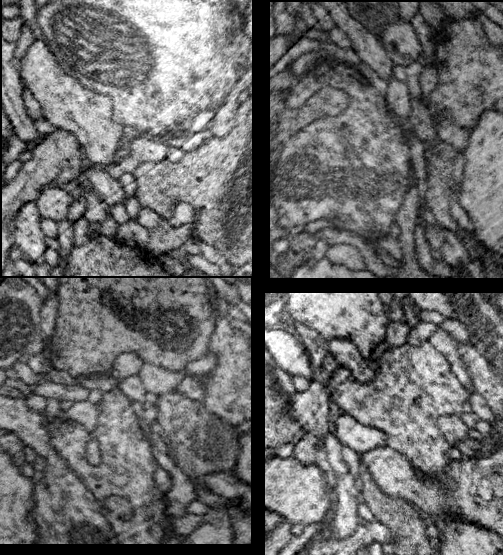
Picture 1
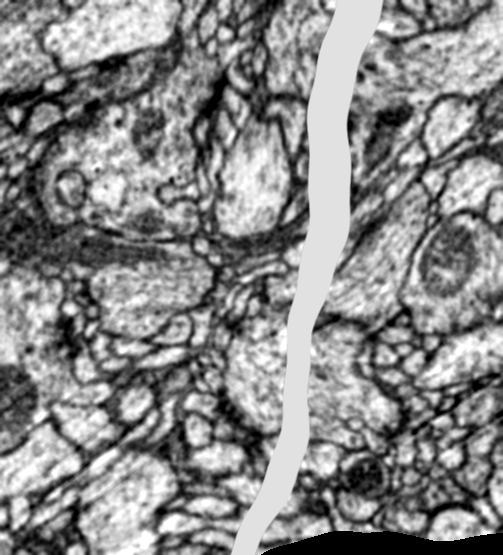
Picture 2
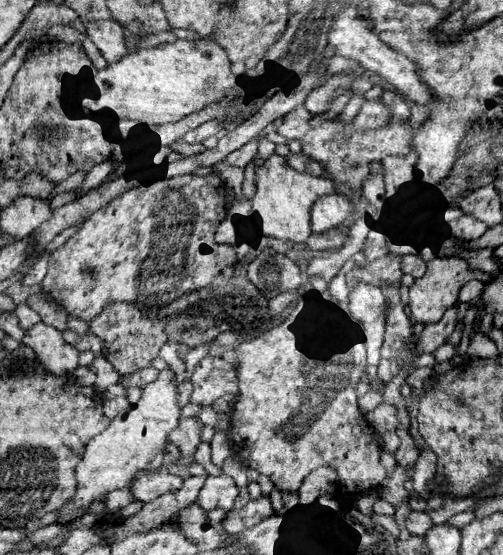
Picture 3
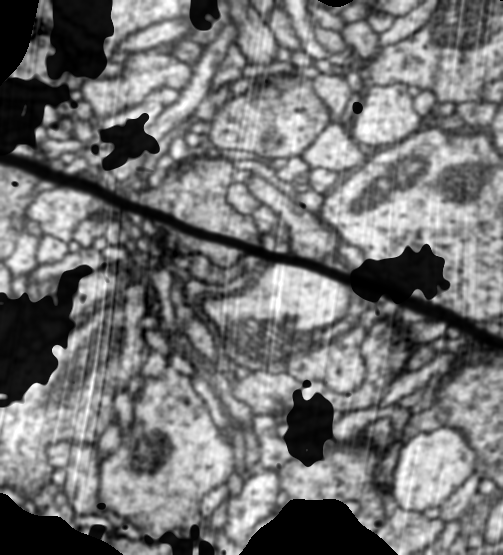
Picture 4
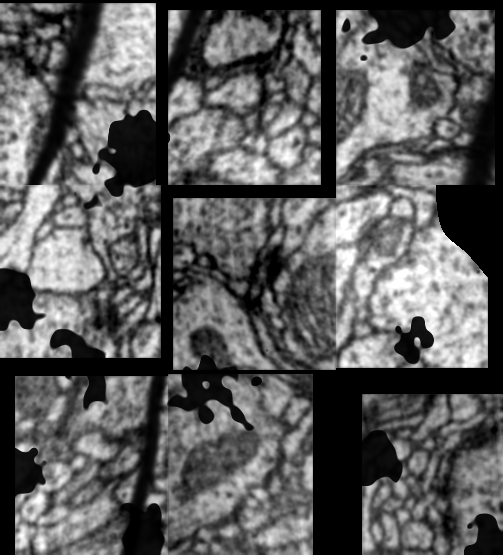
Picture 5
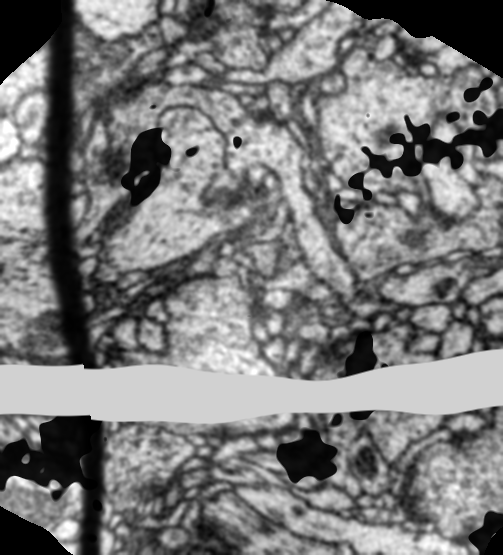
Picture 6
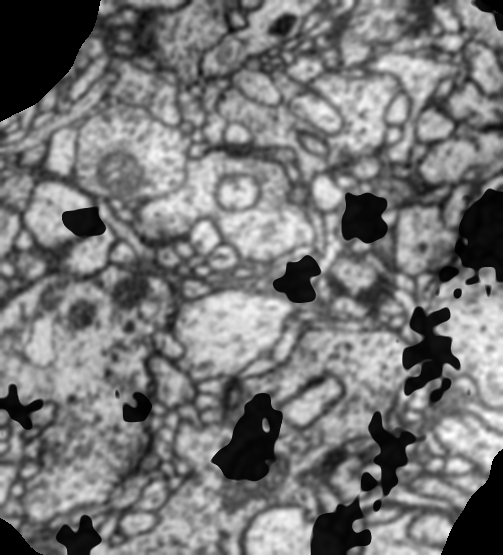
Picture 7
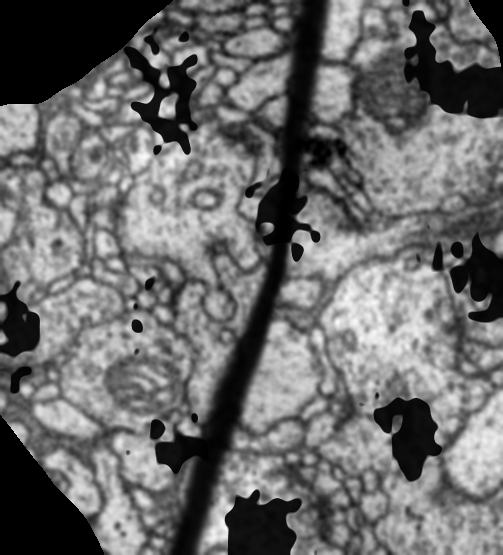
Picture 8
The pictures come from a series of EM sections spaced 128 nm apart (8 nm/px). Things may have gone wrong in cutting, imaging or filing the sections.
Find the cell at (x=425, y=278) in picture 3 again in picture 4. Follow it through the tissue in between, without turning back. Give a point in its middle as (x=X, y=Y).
(x=384, y=115)

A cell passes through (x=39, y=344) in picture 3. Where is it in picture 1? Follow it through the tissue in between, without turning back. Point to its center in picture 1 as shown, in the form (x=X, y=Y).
(x=274, y=49)

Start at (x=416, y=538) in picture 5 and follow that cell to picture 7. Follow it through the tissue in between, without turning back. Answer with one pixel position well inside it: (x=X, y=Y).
(x=171, y=386)

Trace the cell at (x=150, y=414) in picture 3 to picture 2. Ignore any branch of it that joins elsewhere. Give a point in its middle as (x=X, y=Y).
(x=42, y=460)

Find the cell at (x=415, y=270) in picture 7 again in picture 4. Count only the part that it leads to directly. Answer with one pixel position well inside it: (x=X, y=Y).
(x=70, y=389)

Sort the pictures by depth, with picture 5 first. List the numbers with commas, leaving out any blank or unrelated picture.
5, 4, 6, 7, 8, 2, 1, 3

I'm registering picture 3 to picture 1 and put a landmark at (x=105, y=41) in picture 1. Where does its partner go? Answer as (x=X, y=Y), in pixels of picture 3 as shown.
(x=18, y=471)

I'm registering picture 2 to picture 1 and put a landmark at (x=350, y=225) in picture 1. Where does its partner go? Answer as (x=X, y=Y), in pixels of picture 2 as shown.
(x=196, y=172)

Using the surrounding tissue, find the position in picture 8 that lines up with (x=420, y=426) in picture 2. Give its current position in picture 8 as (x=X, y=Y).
(x=91, y=216)

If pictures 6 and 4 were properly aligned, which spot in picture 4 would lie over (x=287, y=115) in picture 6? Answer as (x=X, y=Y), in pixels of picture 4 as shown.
(x=249, y=435)

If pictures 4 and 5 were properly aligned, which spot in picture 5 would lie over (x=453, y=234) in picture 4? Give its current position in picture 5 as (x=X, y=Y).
(x=11, y=130)

